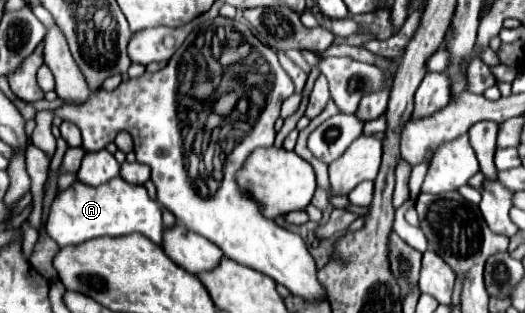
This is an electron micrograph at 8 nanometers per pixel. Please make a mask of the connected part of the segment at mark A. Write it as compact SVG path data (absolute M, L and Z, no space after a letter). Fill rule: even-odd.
M116 177L110 183L100 187L88 187L74 181L66 191L62 191L48 215L46 223L48 235L58 243L58 247L78 245L96 237L120 237L128 233L142 233L154 243L162 243L164 225L162 225L162 205L148 195L142 185L130 185L124 179Z

